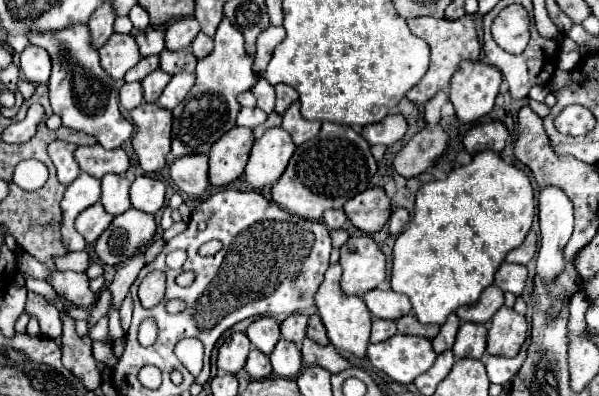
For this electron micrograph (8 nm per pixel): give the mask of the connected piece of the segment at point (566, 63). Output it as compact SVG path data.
M562 50L558 52L558 68L562 68L562 70L572 70L578 64L578 60L580 60L580 56L576 52L570 52L570 54L566 54Z

